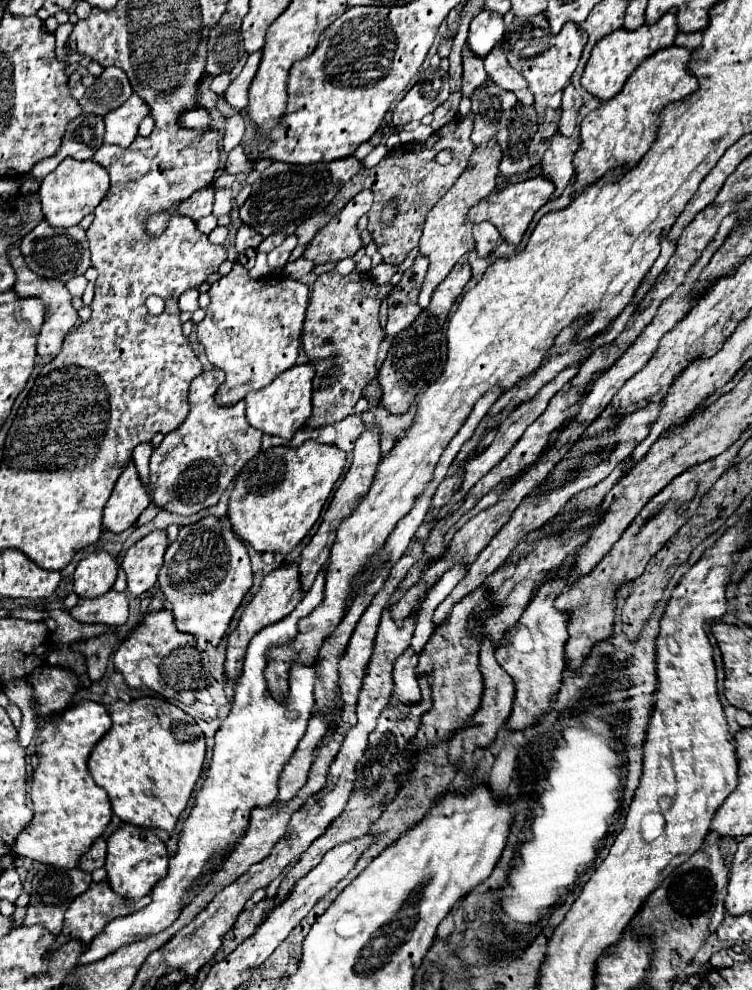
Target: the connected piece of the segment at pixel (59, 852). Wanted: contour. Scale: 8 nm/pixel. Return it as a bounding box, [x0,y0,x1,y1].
[13,701,111,867]

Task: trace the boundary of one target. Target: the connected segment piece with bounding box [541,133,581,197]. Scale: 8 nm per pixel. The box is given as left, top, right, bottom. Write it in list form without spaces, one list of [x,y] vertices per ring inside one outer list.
[[[557,133],[551,141],[551,147],[543,155],[541,167],[543,175],[555,183],[555,197],[563,193],[563,189],[571,183],[575,167],[573,167],[573,155],[579,149],[581,139],[579,137],[563,137]]]

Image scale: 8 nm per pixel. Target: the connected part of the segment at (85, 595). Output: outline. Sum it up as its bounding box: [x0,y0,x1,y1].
[73,551,117,599]

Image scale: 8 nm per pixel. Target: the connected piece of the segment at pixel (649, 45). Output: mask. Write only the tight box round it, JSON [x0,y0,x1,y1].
[581,13,679,101]

